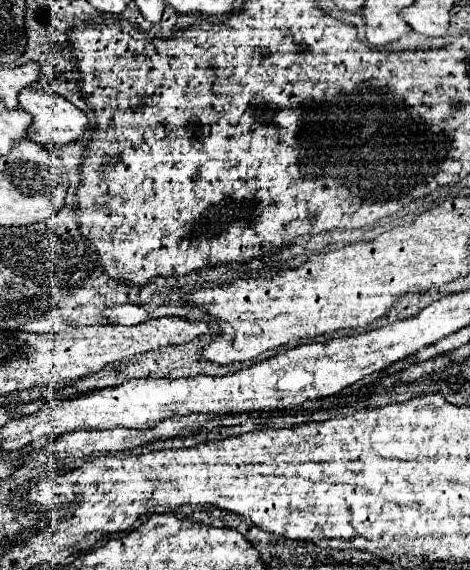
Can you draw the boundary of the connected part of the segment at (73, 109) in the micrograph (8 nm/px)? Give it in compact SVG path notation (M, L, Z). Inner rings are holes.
M24 89L18 95L18 101L20 101L20 107L34 117L32 127L28 131L28 139L32 139L32 141L36 141L40 145L60 147L60 145L66 145L66 143L82 139L90 131L86 113L82 109L78 109L76 105L72 105L62 95L54 95L54 93L46 93L46 91L34 91L34 89Z

